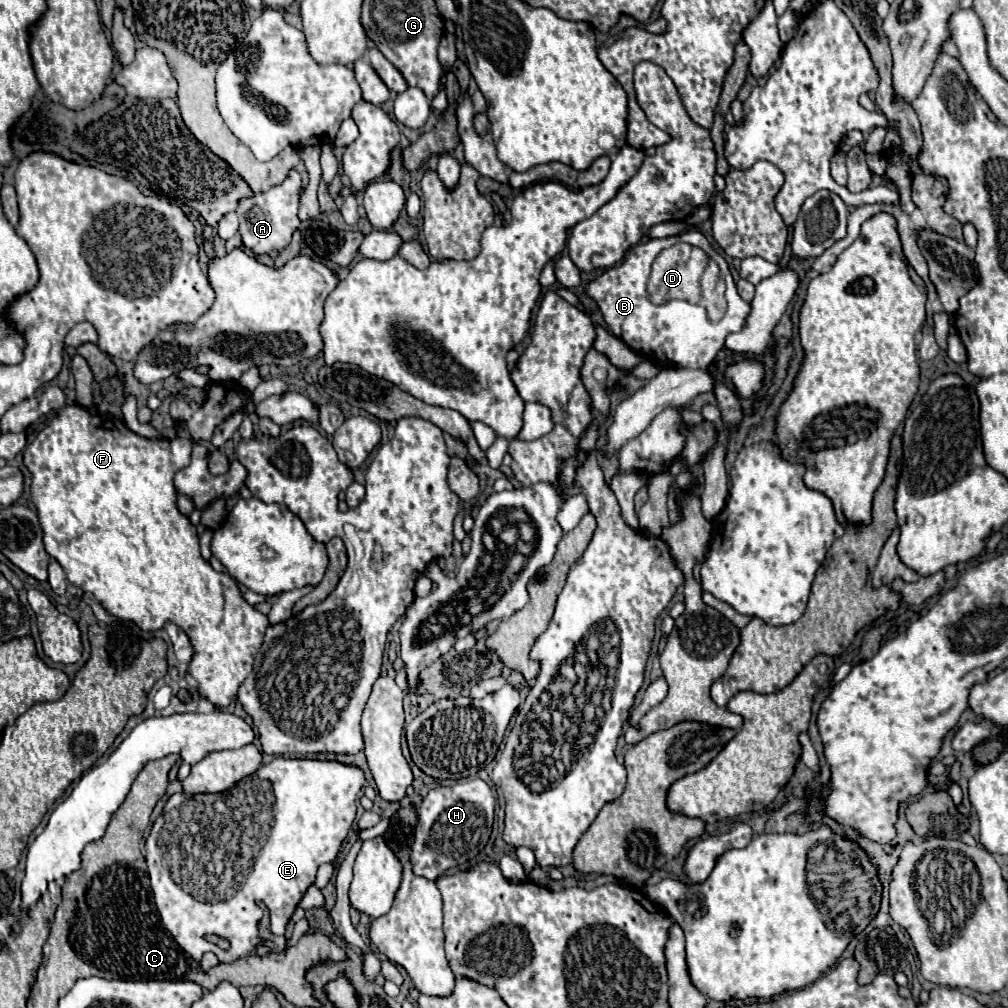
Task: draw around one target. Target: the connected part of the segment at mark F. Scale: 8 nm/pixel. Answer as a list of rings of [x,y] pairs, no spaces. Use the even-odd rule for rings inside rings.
[[[68,405],[64,407],[54,419],[50,419],[46,423],[46,427],[34,437],[34,441],[26,447],[24,451],[24,465],[28,467],[30,475],[32,475],[32,483],[30,483],[30,495],[32,495],[32,503],[36,507],[42,531],[44,531],[44,547],[46,553],[50,557],[54,557],[62,569],[66,571],[66,577],[72,585],[80,587],[82,591],[92,593],[104,607],[106,611],[110,611],[114,617],[126,619],[126,621],[134,621],[142,631],[156,631],[162,629],[168,621],[174,621],[182,631],[188,633],[192,647],[196,651],[194,659],[192,659],[192,669],[188,669],[188,673],[198,681],[198,691],[200,695],[204,695],[208,701],[212,701],[216,707],[228,707],[234,699],[236,699],[236,691],[240,687],[240,683],[248,677],[248,673],[252,671],[252,661],[254,655],[258,653],[262,641],[264,641],[264,631],[270,625],[268,617],[262,615],[260,611],[256,611],[252,605],[248,605],[238,589],[238,583],[232,581],[230,575],[226,573],[218,573],[210,567],[208,561],[202,559],[200,555],[200,547],[198,547],[198,533],[196,527],[190,525],[188,517],[184,517],[178,507],[176,507],[176,491],[172,485],[174,473],[182,467],[186,467],[190,463],[190,449],[192,449],[192,441],[190,439],[146,439],[136,435],[134,431],[130,431],[122,419],[118,417],[102,417],[102,415],[90,415],[88,409],[80,407],[80,405]]]

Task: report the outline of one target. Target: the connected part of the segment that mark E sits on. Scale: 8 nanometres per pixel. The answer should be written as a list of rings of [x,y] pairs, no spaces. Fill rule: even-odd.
[[[278,757],[266,765],[260,765],[254,775],[244,777],[224,793],[174,793],[154,821],[146,839],[146,863],[158,913],[176,943],[196,961],[200,961],[206,951],[212,951],[222,963],[254,953],[256,945],[260,943],[258,921],[262,913],[254,911],[258,901],[262,901],[270,911],[268,929],[274,935],[284,935],[290,915],[300,903],[304,891],[314,883],[318,865],[332,863],[336,859],[338,849],[354,823],[356,795],[364,785],[364,773],[358,767],[342,765],[338,761]],[[226,887],[228,891],[234,891],[228,893],[232,899],[224,899]],[[212,933],[226,937],[230,941],[230,949],[224,951],[214,945],[208,939]]]

